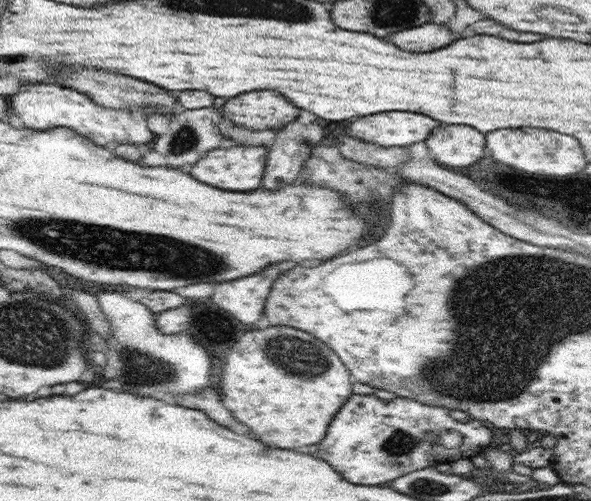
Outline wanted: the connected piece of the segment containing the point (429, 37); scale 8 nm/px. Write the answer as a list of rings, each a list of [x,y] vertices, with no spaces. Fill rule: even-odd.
[[[428,22],[412,30],[402,30],[398,34],[392,34],[390,42],[394,42],[400,50],[406,50],[406,52],[428,52],[428,50],[436,50],[450,44],[452,34],[448,27]]]

